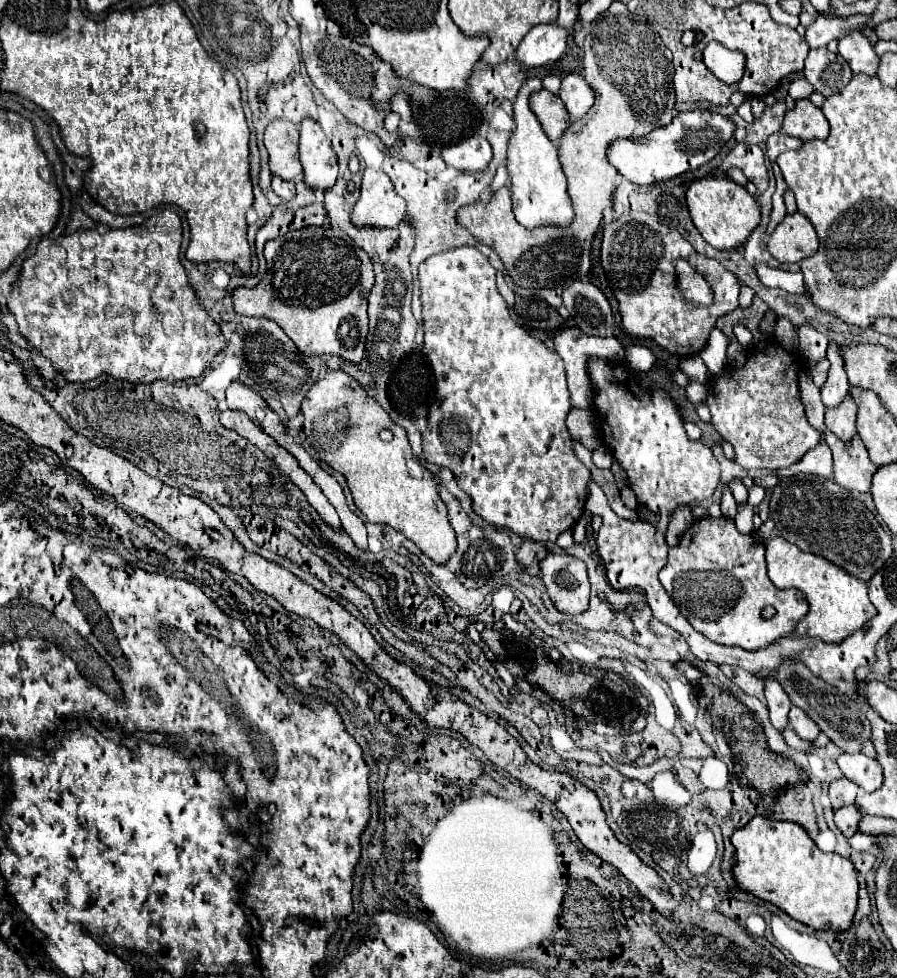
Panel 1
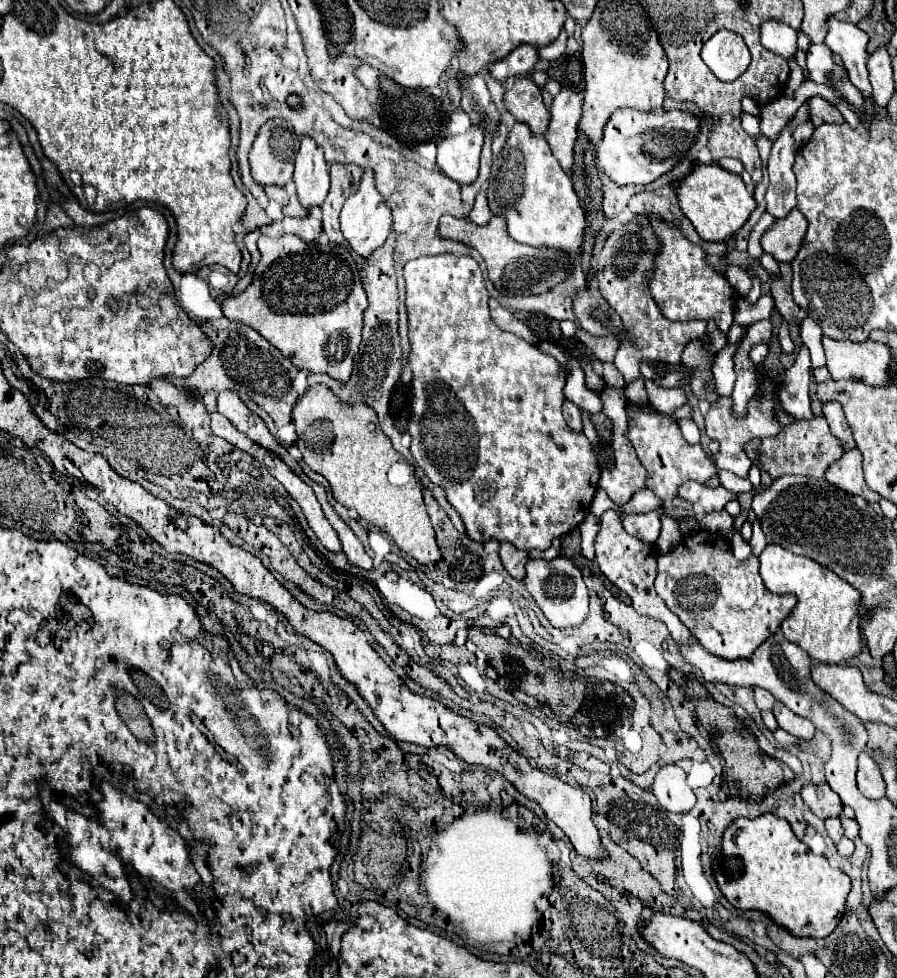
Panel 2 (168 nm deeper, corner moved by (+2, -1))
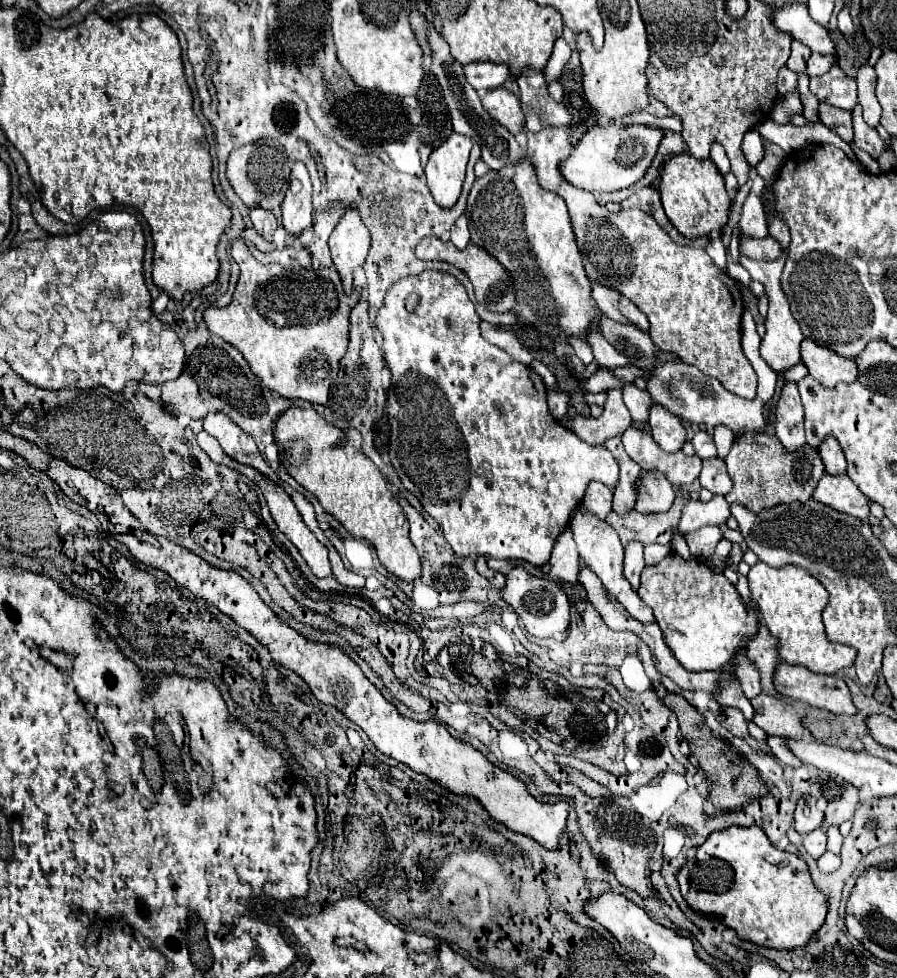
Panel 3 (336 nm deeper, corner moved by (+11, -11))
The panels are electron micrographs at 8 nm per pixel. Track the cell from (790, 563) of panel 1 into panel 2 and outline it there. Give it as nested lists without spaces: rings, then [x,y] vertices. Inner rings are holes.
[[[766,544],[760,554],[760,576],[766,588],[774,594],[796,594],[798,604],[794,612],[782,622],[782,632],[788,640],[798,644],[806,654],[824,664],[842,664],[860,654],[860,596],[858,590],[830,568],[806,558],[794,556],[778,544]]]

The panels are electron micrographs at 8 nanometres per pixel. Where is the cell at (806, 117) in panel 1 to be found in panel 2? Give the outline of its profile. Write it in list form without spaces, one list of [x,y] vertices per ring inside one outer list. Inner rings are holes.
[[[816,96],[816,98],[810,100],[810,122],[814,126],[822,126],[822,124],[842,124],[844,118],[836,110],[836,106],[832,106],[828,100]]]

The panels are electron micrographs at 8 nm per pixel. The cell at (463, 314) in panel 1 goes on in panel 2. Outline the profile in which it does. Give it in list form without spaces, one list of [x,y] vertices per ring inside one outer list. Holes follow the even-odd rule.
[[[438,254],[438,256],[424,256],[418,260],[410,260],[404,266],[404,278],[406,278],[406,308],[408,308],[408,326],[410,326],[410,346],[414,352],[414,358],[410,362],[410,368],[414,372],[412,378],[412,416],[408,430],[412,434],[410,452],[418,466],[424,468],[426,476],[444,488],[448,502],[454,506],[454,510],[462,516],[466,524],[466,534],[476,542],[488,542],[488,540],[500,540],[500,542],[512,542],[520,550],[548,550],[552,540],[578,528],[578,524],[586,518],[590,512],[590,502],[598,488],[600,468],[592,456],[592,446],[584,434],[574,434],[568,424],[562,418],[562,404],[564,404],[564,386],[566,386],[566,370],[558,360],[546,352],[542,352],[536,344],[526,342],[510,332],[504,332],[496,326],[496,322],[490,316],[488,310],[488,290],[484,286],[484,276],[478,266],[478,262],[472,256],[464,254]],[[462,402],[462,406],[460,406]],[[460,410],[464,410],[466,418],[460,420]],[[470,418],[470,420],[468,420]],[[464,436],[464,454],[460,454],[460,438]]]

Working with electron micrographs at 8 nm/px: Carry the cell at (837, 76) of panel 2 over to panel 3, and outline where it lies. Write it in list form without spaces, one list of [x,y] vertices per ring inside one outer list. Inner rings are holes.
[[[811,54],[807,60],[807,74],[809,76],[821,76],[831,70],[835,62],[833,54]]]

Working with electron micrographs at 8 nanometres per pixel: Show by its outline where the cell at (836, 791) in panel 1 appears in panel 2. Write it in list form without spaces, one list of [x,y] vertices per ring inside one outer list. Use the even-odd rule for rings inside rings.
[[[806,784],[802,788],[802,800],[820,818],[838,816],[842,812],[842,800],[828,784]]]

